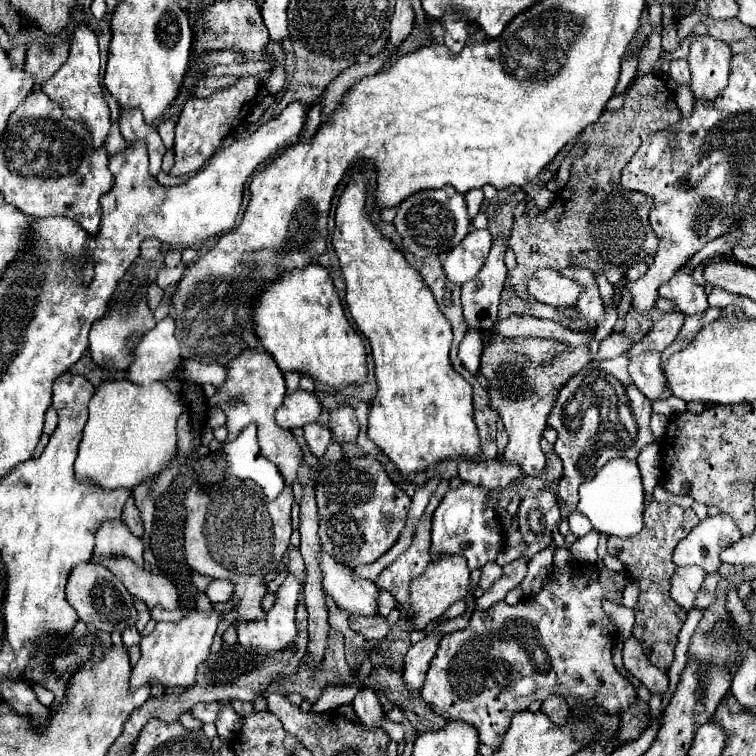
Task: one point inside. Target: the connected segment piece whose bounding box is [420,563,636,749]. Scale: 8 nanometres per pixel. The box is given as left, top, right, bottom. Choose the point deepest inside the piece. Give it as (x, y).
(559, 642)

